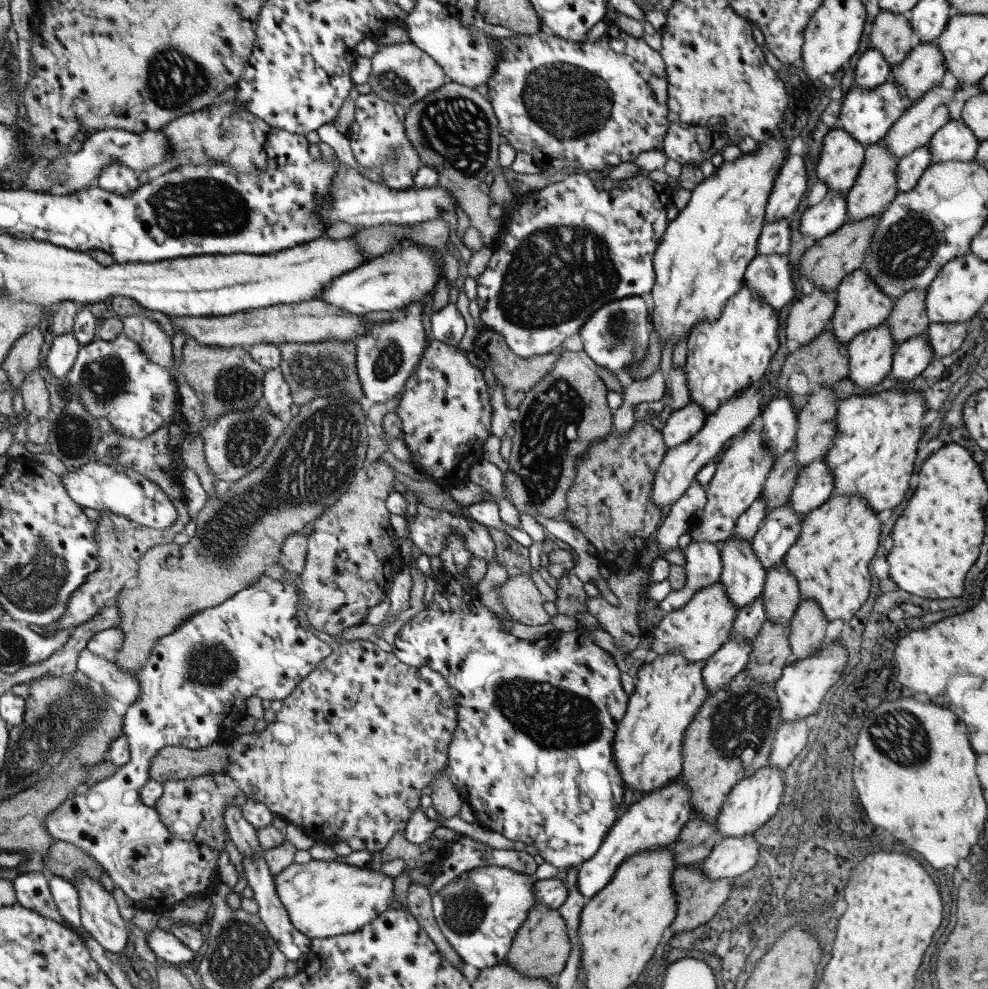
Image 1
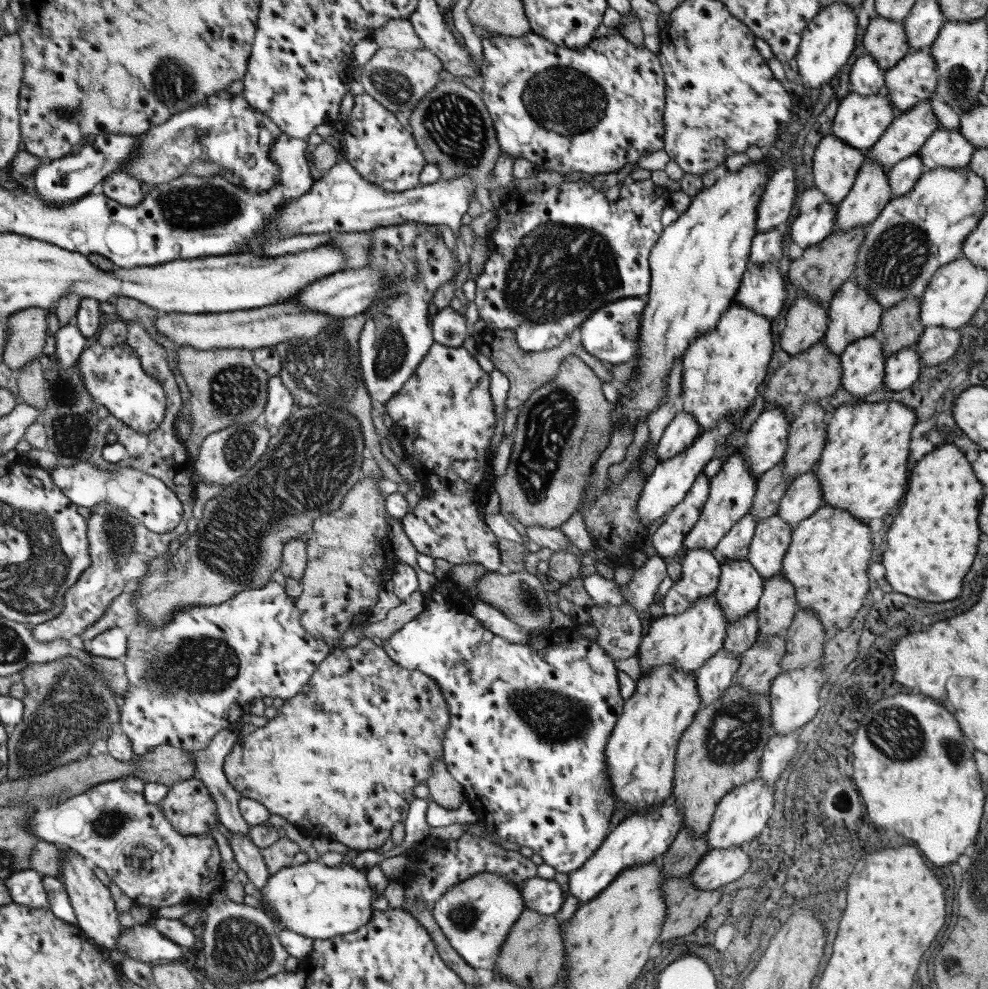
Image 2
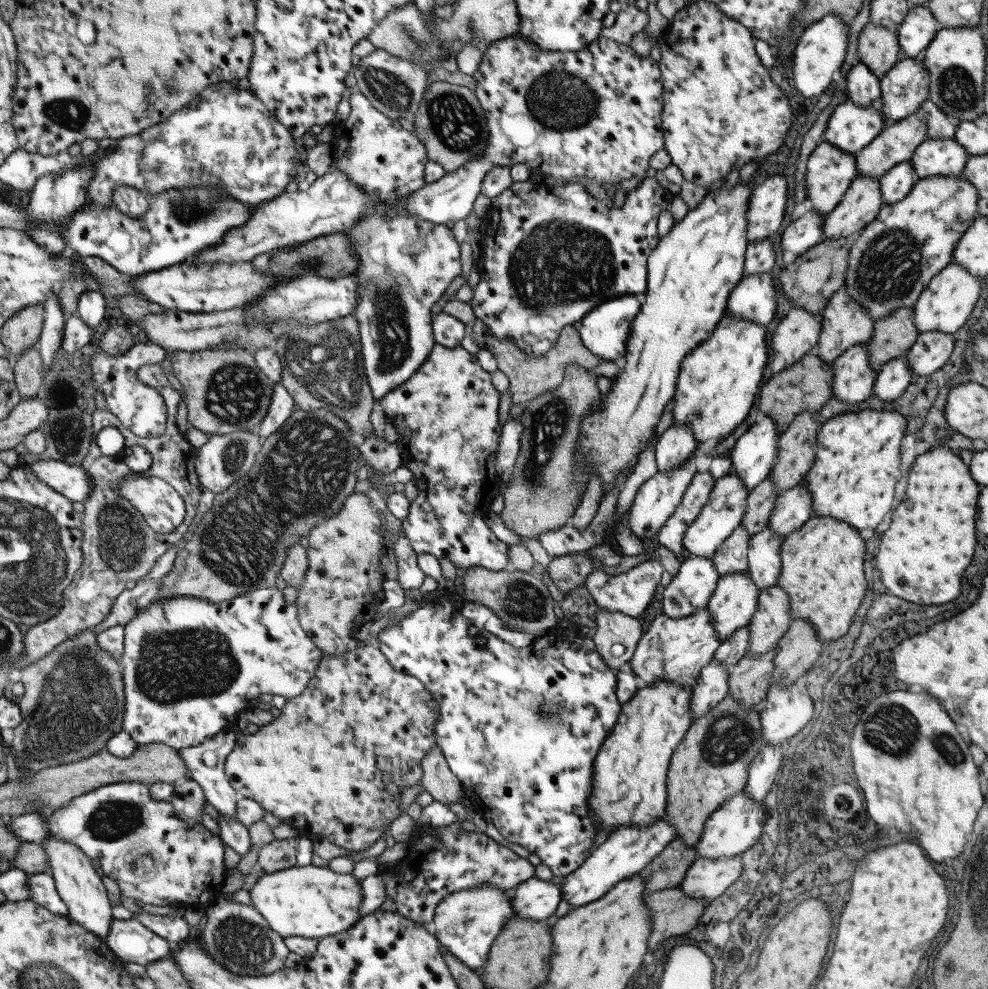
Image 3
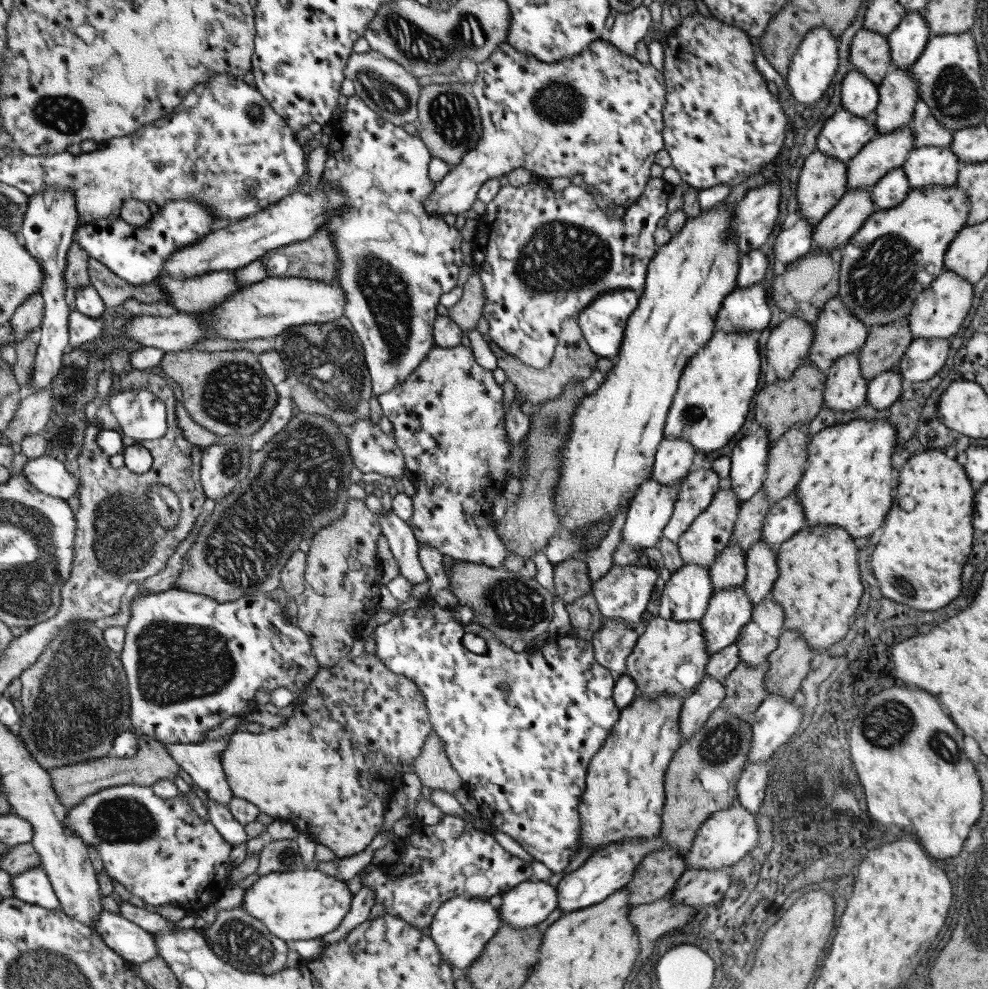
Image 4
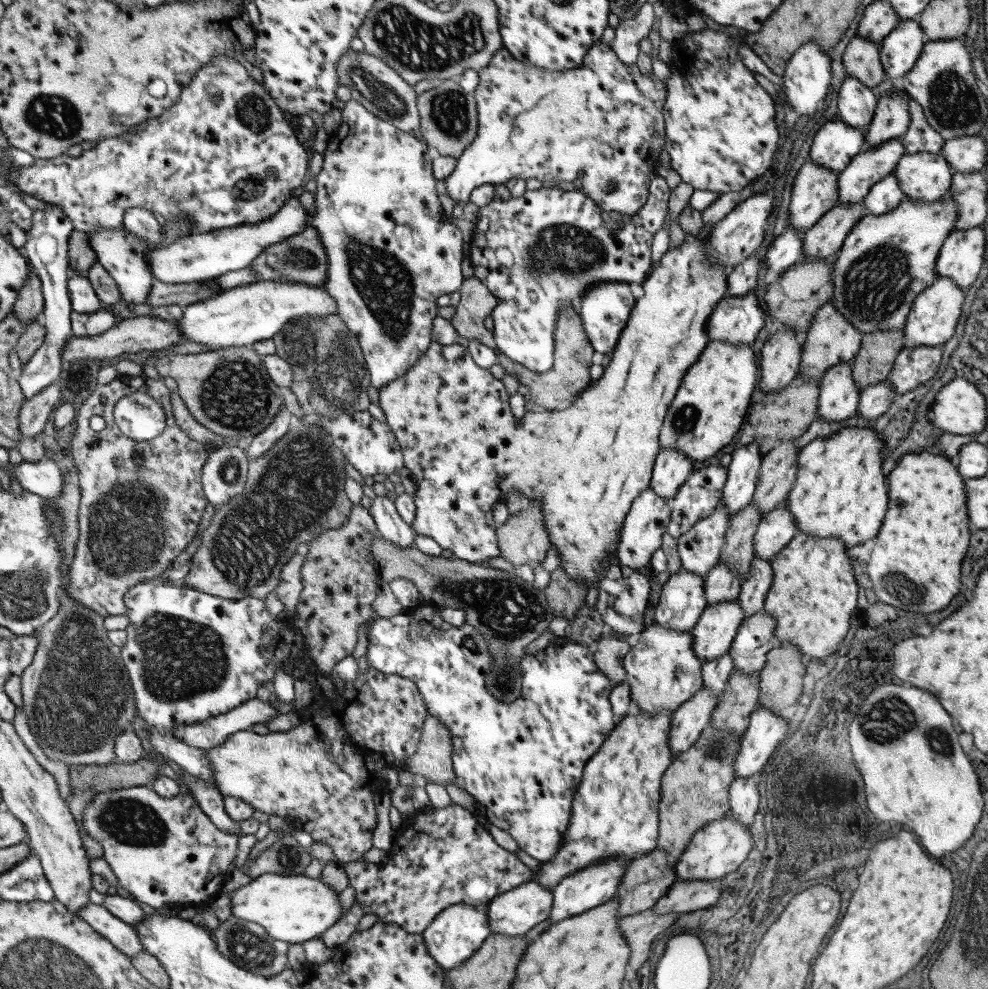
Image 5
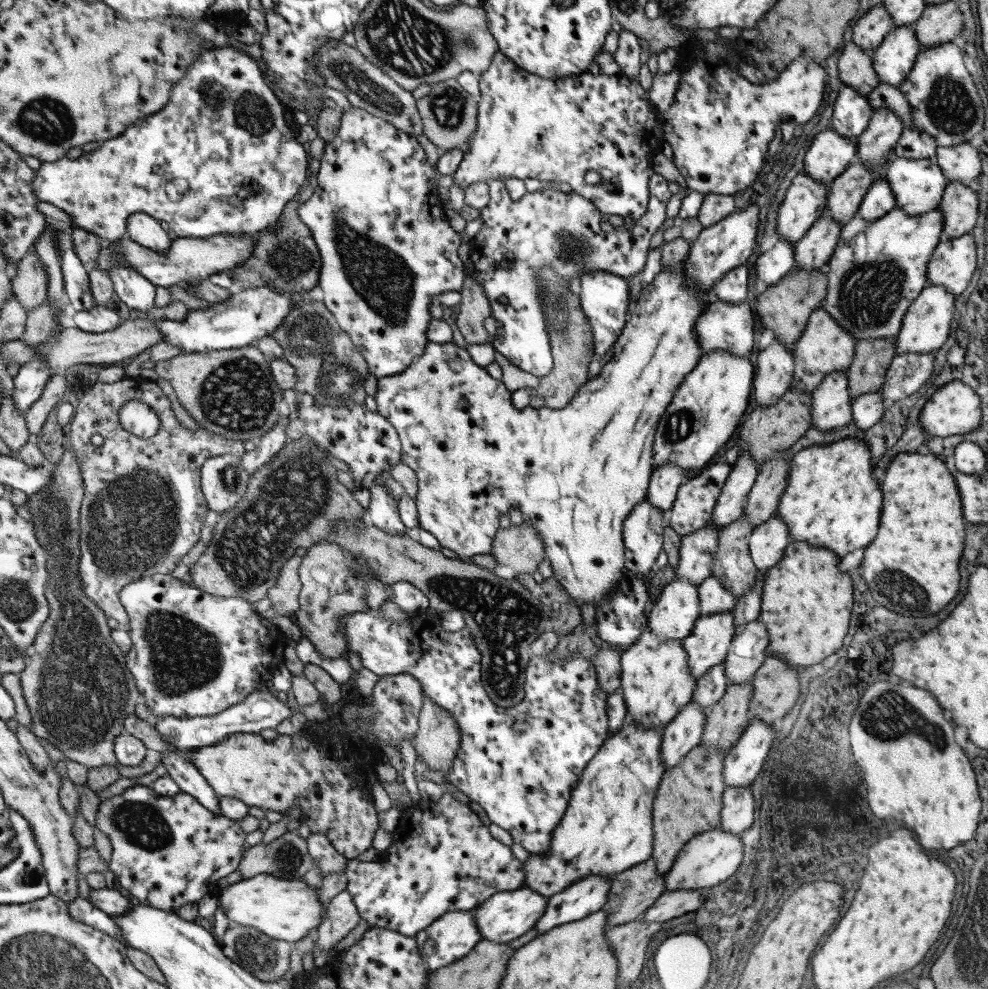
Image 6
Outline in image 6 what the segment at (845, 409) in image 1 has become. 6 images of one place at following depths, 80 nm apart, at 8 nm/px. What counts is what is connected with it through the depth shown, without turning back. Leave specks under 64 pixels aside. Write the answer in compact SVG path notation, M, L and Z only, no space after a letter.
M857 436L829 444L814 444L790 456L786 485L775 512L786 524L789 539L802 540L819 548L833 550L839 560L849 552L867 546L877 532L877 520L881 514L881 492L875 476L872 476L872 464L873 460L864 440Z

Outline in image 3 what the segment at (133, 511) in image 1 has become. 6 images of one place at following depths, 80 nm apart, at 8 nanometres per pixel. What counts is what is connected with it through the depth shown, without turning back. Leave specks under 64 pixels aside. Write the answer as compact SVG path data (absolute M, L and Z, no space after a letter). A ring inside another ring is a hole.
M45 458L30 464L29 467L41 482L72 502L82 503L90 491L88 476L80 465L68 465ZM133 473L133 479L124 476L118 484L118 493L126 498L140 512L144 521L156 533L173 532L184 519L184 502L177 491L161 478Z

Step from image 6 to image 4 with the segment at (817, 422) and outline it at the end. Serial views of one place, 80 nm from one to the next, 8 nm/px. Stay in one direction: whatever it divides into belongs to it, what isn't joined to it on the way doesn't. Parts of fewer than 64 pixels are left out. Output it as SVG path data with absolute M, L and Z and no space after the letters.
M857 351L835 360L824 372L823 405L837 412L849 412L863 405L868 381L860 374Z

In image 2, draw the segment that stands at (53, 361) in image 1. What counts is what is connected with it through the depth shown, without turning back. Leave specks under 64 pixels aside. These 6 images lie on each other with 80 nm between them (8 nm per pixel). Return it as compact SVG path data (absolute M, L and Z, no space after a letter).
M71 322L59 327L54 334L55 351L53 358L62 369L70 367L84 350L86 338L79 332L77 325Z

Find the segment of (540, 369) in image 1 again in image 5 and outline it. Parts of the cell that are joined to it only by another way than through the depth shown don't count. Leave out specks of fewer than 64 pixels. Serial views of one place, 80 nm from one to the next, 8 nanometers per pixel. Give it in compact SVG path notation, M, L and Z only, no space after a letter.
M575 304L565 305L556 312L556 321L553 329L553 360L552 367L547 372L531 372L528 368L520 364L509 361L507 357L501 355L497 348L493 349L496 360L504 368L505 373L515 375L522 384L521 391L526 398L530 398L535 404L543 406L547 411L551 411L557 404L571 404L582 389L590 382L588 368L591 364L593 354L592 346L588 341L581 317L578 315Z

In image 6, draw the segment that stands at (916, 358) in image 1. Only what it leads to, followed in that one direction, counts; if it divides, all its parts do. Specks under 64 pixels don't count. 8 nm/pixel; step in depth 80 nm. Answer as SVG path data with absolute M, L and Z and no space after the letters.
M879 390L862 393L861 396L852 399L850 422L856 426L857 432L867 430L870 426L877 424L884 410Z

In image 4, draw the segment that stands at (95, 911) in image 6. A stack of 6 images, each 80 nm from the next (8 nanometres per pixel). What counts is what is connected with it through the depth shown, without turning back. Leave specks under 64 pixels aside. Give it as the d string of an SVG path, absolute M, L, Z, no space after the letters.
M102 910L94 929L104 943L130 964L145 962L156 955L151 933L117 913Z

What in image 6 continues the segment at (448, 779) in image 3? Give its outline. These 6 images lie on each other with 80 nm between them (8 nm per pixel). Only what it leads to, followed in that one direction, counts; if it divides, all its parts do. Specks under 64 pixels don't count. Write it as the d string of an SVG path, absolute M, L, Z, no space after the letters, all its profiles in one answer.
M423 697L419 714L418 729L412 746L423 764L438 774L447 774L452 767L456 750L459 748L460 732L457 723L431 700Z

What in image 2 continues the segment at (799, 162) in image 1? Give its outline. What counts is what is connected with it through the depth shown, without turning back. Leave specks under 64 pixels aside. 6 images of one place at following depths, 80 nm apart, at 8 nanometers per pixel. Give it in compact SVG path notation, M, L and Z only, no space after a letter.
M782 167L769 174L757 206L754 232L761 234L786 222L795 198L793 169Z

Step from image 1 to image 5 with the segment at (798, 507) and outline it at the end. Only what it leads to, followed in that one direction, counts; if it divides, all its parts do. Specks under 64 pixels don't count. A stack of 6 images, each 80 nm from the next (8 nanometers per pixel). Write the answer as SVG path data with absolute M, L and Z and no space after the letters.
M783 501L759 519L752 538L753 555L771 562L797 532L793 515Z

